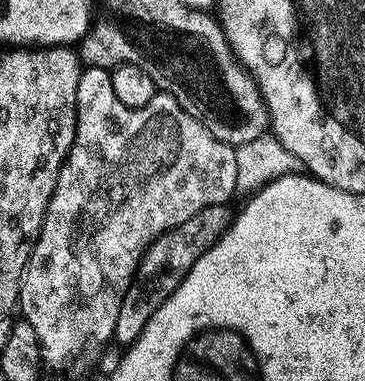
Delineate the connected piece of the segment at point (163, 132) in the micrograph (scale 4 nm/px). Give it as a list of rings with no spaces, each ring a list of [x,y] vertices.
[[[85,67],[80,73],[78,82],[78,94],[76,95],[76,133],[74,142],[68,150],[68,158],[60,167],[58,182],[52,191],[52,197],[48,203],[48,209],[42,222],[42,230],[38,242],[34,246],[31,258],[28,259],[28,269],[24,271],[24,282],[22,285],[22,296],[32,308],[22,312],[23,319],[28,320],[34,326],[34,334],[40,339],[40,349],[46,350],[51,358],[67,355],[68,352],[84,348],[89,343],[91,336],[113,335],[116,327],[116,319],[120,316],[122,302],[129,295],[134,281],[140,270],[140,260],[145,252],[160,237],[163,232],[174,230],[186,222],[186,218],[194,218],[198,210],[206,210],[206,206],[218,206],[228,204],[232,195],[237,195],[236,175],[236,148],[231,144],[222,142],[202,126],[175,98],[167,94],[157,94],[146,106],[141,108],[128,108],[118,102],[118,94],[114,94],[112,85],[112,74],[106,68]]]

